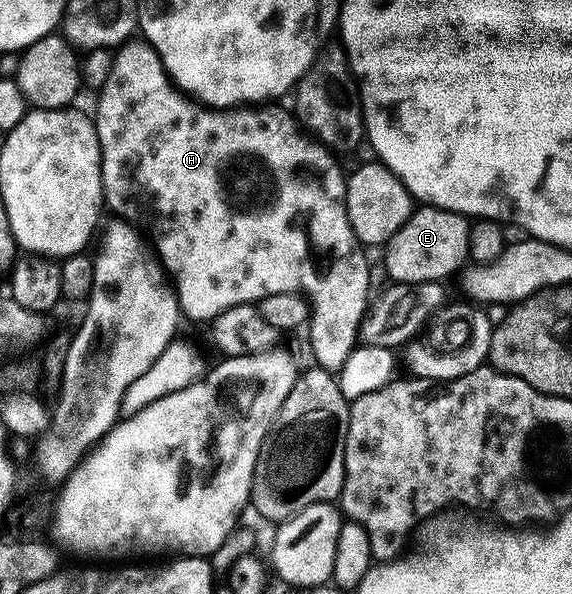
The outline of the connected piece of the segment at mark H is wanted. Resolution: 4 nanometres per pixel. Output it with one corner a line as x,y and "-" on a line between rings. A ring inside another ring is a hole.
141,39
130,40
116,50
111,75
107,75
105,84
100,86
99,93
101,98
97,101
95,124
97,137
101,140
101,188
104,204
108,208
110,205
117,212
115,214
120,220
128,222
129,225
145,233
149,232
148,240
151,245
153,240
152,248
164,272
171,278
180,312
185,317
187,315
197,321
209,323
220,313
236,305
259,303
268,293
304,295
311,302
311,309
317,312
317,321
321,321
317,329
325,329
329,321
345,321
345,317
357,317
357,313
366,316
367,302
370,300
369,273
361,269
365,265
364,259
353,257
353,252
359,249
359,242
351,231
351,223
345,214
346,174
344,172
341,174
340,169
332,161
334,158
330,150
324,145
314,143
312,140
304,141
297,134
298,124
290,114
289,118
287,114
273,109
277,107
214,109
188,99
175,88
169,74
165,72
165,64
156,49

